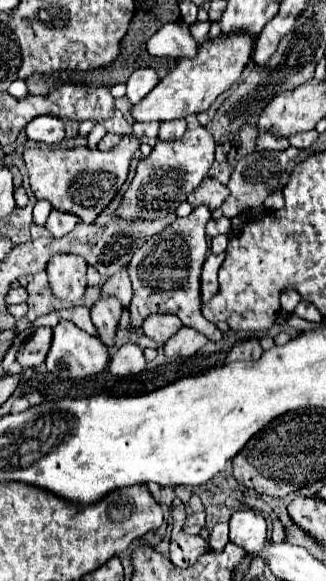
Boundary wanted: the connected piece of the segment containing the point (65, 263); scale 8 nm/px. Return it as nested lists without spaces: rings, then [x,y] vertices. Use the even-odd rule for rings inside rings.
[[[69,254],[53,256],[53,260],[47,266],[51,292],[59,300],[69,300],[69,302],[81,300],[87,288],[85,270],[87,264],[79,256],[69,256]]]

